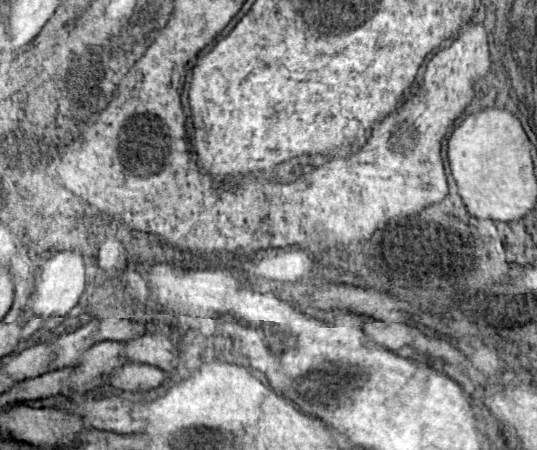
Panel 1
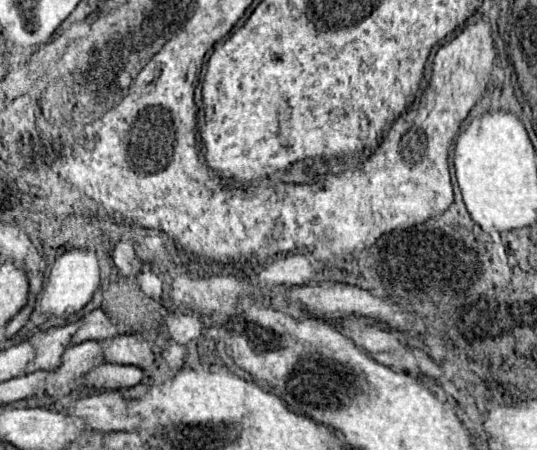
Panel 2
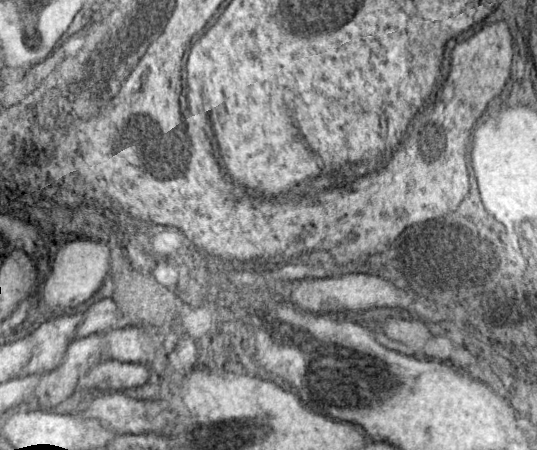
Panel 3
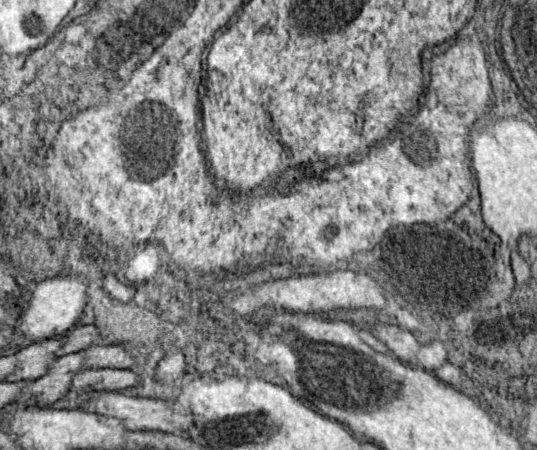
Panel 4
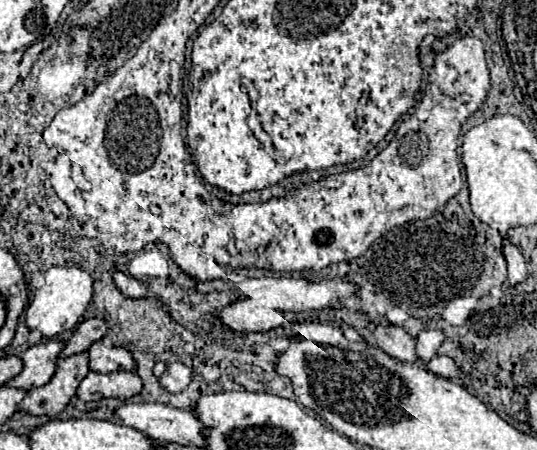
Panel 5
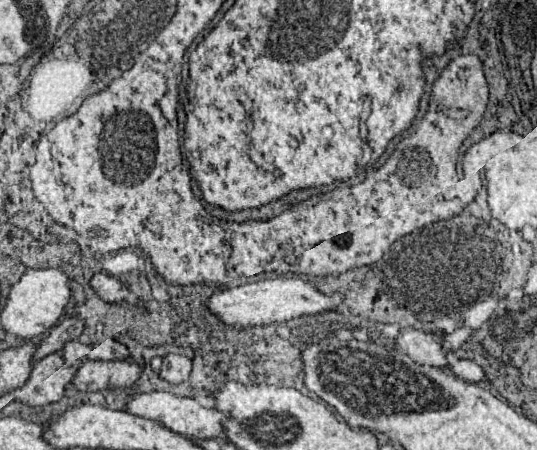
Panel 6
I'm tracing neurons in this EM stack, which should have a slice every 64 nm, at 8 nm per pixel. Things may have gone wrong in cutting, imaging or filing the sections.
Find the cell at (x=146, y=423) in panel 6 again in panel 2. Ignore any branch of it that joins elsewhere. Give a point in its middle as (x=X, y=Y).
(x=39, y=432)

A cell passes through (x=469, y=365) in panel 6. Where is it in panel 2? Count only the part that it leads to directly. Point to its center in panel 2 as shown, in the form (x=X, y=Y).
(x=431, y=369)

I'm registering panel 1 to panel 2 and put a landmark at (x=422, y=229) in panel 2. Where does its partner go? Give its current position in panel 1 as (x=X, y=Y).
(x=416, y=223)

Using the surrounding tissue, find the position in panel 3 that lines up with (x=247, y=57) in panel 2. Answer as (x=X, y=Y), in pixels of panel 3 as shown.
(x=224, y=55)

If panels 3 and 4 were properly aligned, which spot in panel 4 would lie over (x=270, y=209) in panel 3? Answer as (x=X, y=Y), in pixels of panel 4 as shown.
(x=247, y=203)

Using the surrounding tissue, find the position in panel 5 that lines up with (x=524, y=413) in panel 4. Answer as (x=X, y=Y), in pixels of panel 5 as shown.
(x=511, y=402)

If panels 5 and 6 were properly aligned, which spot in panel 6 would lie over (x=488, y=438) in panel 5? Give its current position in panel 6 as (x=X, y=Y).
(x=507, y=439)

